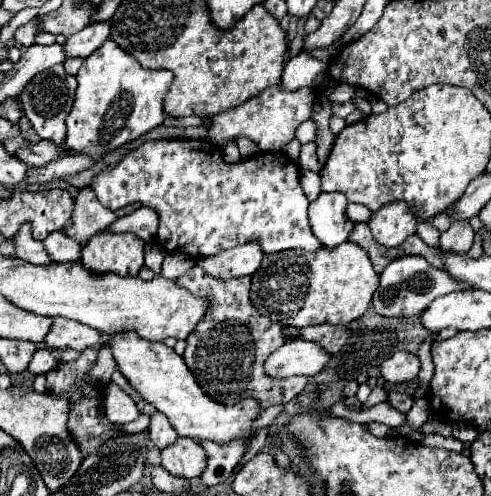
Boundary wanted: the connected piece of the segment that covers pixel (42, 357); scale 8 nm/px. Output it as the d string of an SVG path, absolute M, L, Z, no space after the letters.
M40 348L40 350L34 354L28 370L30 370L32 374L48 374L48 372L56 370L56 366L60 366L60 360L56 362L56 358L52 356L50 350Z

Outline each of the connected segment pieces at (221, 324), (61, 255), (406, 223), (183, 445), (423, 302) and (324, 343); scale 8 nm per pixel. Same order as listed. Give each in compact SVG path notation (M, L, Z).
M200 266L190 268L176 280L182 288L188 288L196 296L204 296L210 300L208 312L204 320L196 326L196 330L186 338L184 362L194 374L200 388L214 400L226 406L234 406L240 400L254 398L260 408L270 408L274 404L290 402L308 382L306 376L294 376L286 380L272 380L264 372L264 360L270 352L284 344L282 326L258 314L252 306L250 294L250 278L232 278L232 280L216 280L208 276Z
M52 232L52 236L44 240L44 246L56 262L80 262L80 252L84 248L82 242L68 238L64 232Z
M392 202L392 204L380 208L378 212L374 212L368 226L370 226L374 238L382 246L392 248L392 246L402 244L408 236L412 236L416 232L416 222L418 220L414 218L408 204Z
M180 438L162 450L162 466L180 478L200 478L204 472L204 448L192 438Z
M402 256L400 260L394 260L392 264L388 264L384 268L384 272L380 274L380 286L374 294L372 308L380 316L400 316L400 318L418 316L420 312L424 312L428 308L428 304L434 298L446 296L446 294L458 292L458 290L470 290L470 288L466 284L460 284L458 280L452 280L452 276L448 276L448 272L432 268L422 256Z
M334 324L306 326L306 328L298 330L296 338L312 340L312 342L320 344L320 348L328 350L328 354L336 354L346 344L346 340L350 338L350 330L342 328L342 326L334 326Z

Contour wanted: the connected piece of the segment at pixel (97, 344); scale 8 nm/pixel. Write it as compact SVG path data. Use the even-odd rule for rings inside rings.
M54 318L52 330L48 332L44 344L50 350L84 352L86 348L102 348L106 344L106 338L102 332L96 332L94 328L88 328L76 320Z

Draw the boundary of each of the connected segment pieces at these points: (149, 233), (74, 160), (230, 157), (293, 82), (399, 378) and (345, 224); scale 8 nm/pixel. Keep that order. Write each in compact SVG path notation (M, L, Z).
M138 208L136 212L122 216L116 222L112 222L104 232L112 232L112 234L132 232L140 240L152 242L156 236L156 228L158 228L158 214L150 208Z
M64 156L60 160L54 160L46 166L42 166L42 172L38 172L38 168L34 168L34 174L28 174L32 178L28 178L32 184L48 184L48 182L54 182L54 180L62 180L62 176L70 176L74 172L80 172L84 168L90 168L94 166L96 162L100 162L102 158L96 158L96 160L90 160L90 158L78 158L78 156Z
M232 140L232 142L224 142L224 146L222 146L222 154L224 154L224 160L230 162L230 164L234 164L234 162L238 162L238 160L242 158L240 152L238 152L236 140Z
M300 52L298 56L294 56L282 74L280 84L286 90L298 90L298 88L316 88L328 74L328 62L324 60L316 60L314 56L310 56L310 52Z
M398 352L392 358L384 360L384 364L380 366L384 380L388 382L408 382L414 380L420 372L420 360L416 354L410 352Z
M322 192L308 208L312 232L326 248L336 248L348 242L354 224L346 218L346 204L342 194Z

